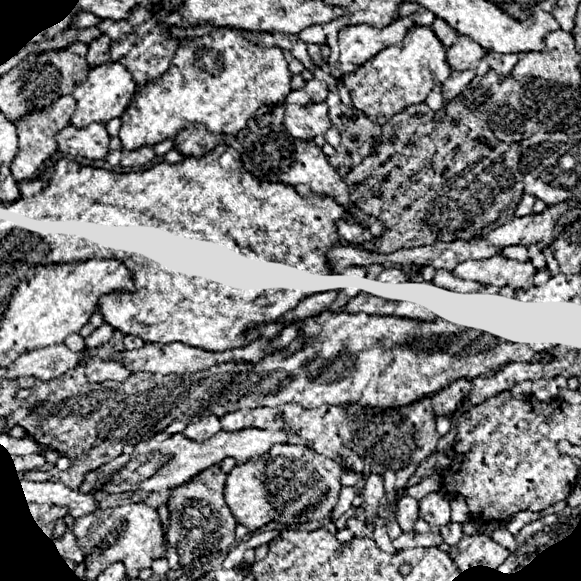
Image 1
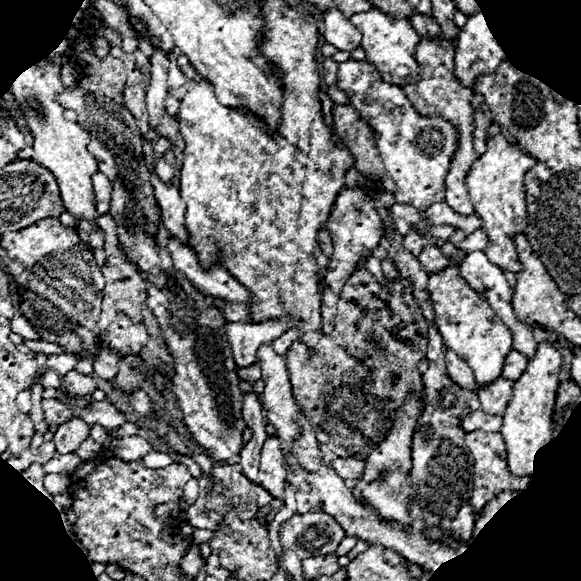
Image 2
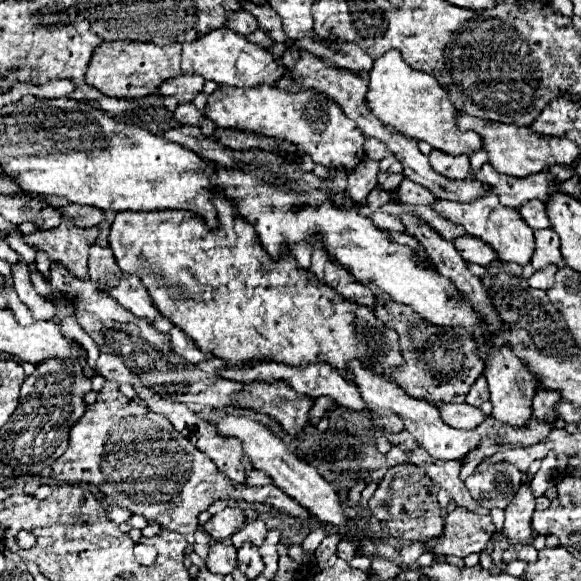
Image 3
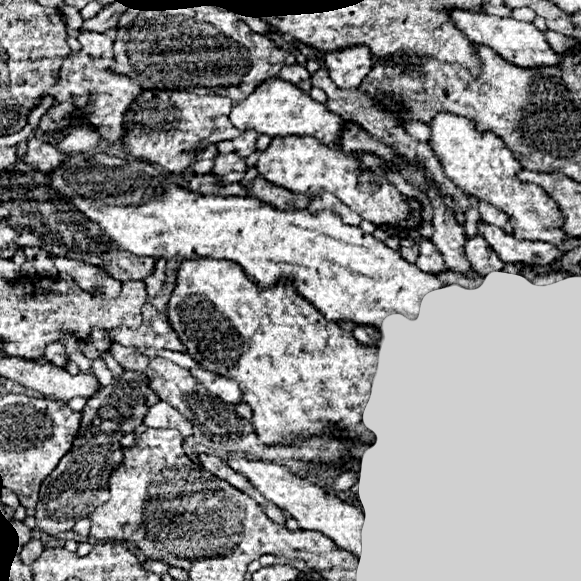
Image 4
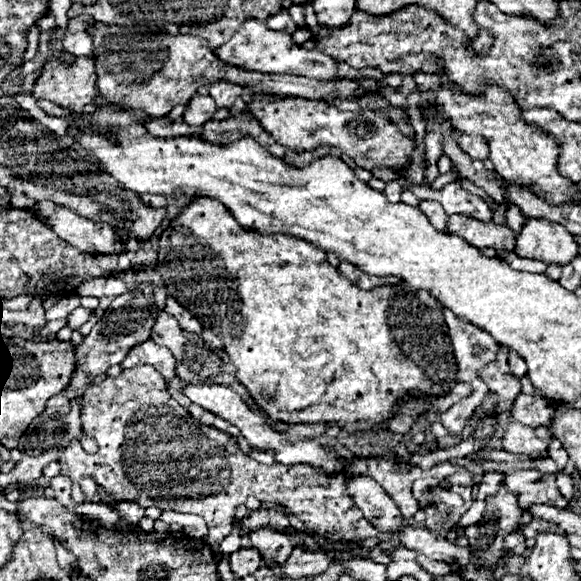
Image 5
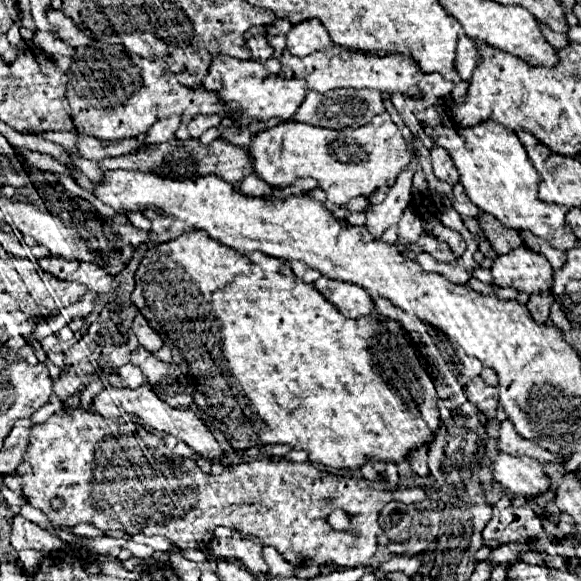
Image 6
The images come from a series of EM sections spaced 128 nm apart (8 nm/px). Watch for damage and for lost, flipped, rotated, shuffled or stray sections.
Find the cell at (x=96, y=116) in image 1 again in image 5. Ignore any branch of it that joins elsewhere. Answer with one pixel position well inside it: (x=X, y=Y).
(x=256, y=49)

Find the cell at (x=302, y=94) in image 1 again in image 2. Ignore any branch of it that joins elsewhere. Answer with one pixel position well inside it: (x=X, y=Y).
(x=413, y=242)

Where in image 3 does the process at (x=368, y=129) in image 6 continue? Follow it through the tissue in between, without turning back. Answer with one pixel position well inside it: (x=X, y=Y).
(x=311, y=121)

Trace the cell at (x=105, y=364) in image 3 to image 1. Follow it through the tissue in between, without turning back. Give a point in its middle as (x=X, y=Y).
(x=210, y=425)

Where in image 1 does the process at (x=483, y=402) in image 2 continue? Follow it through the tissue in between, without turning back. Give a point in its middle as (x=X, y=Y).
(x=465, y=54)

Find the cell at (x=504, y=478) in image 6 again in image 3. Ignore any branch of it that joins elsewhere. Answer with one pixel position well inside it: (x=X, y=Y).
(x=442, y=442)

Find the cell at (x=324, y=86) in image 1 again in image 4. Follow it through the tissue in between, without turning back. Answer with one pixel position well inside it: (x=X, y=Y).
(x=486, y=261)

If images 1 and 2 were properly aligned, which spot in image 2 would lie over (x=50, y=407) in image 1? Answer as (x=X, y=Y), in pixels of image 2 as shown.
(x=101, y=32)

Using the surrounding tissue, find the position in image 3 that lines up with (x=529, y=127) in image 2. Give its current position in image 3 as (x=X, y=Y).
(x=379, y=19)

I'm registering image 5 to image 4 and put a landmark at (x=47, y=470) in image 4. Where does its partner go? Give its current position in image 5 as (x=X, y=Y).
(x=31, y=406)

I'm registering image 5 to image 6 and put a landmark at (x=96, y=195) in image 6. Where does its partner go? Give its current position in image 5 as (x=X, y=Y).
(x=126, y=176)

